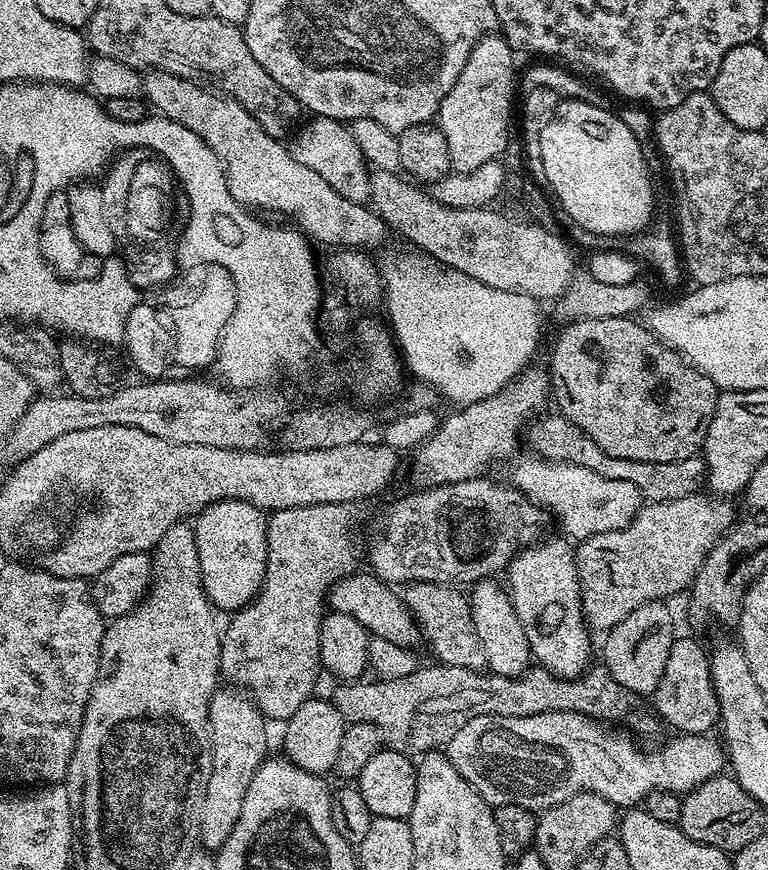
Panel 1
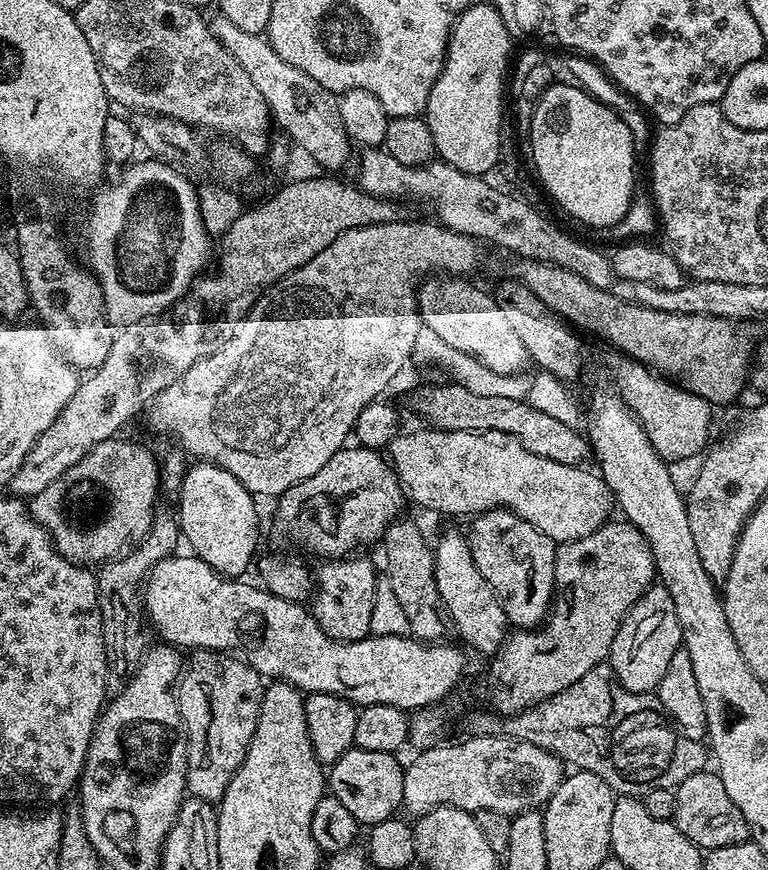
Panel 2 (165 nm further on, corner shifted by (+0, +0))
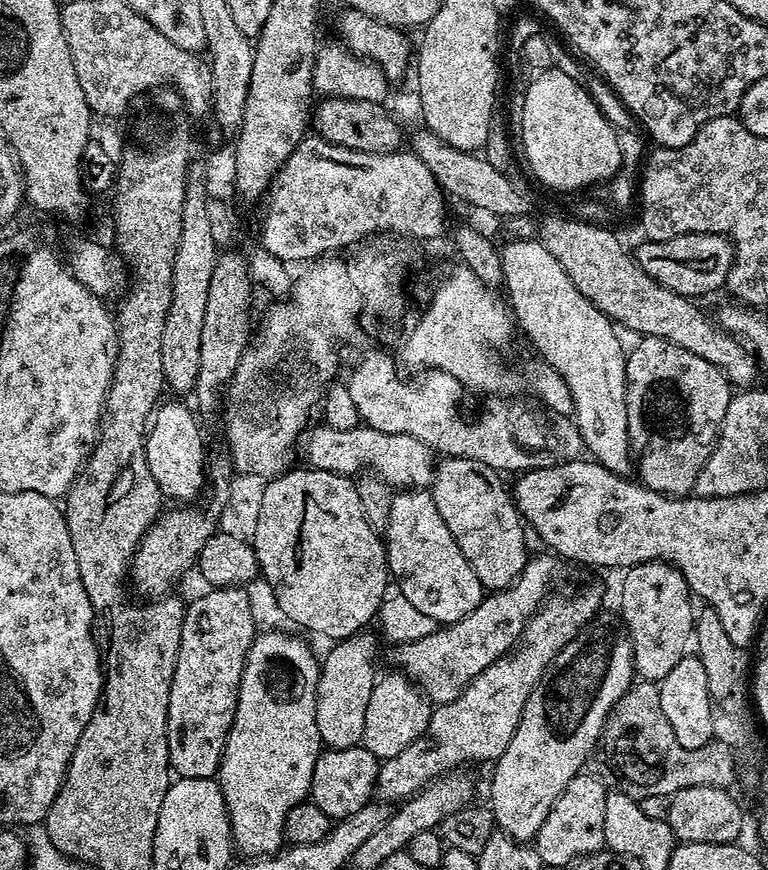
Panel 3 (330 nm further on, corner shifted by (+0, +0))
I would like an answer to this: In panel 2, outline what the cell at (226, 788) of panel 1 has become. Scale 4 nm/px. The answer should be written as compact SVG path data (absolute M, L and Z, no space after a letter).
M196 650L191 656L192 661L189 664L187 661L176 690L176 701L184 723L184 736L188 740L187 791L195 799L218 802L226 794L226 786L230 786L238 766L242 766L246 758L246 750L258 726L266 684L260 673L255 672L246 661L235 654Z

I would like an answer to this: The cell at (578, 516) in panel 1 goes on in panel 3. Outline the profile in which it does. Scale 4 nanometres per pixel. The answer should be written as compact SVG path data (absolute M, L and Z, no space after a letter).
M327 426L314 428L307 433L308 441L307 436L303 441L304 452L308 455L307 463L311 467L337 472L340 476L349 478L355 477L361 470L371 469L393 490L424 490L429 487L430 477L434 471L434 451L426 442L410 434L383 433L367 426L346 430Z

